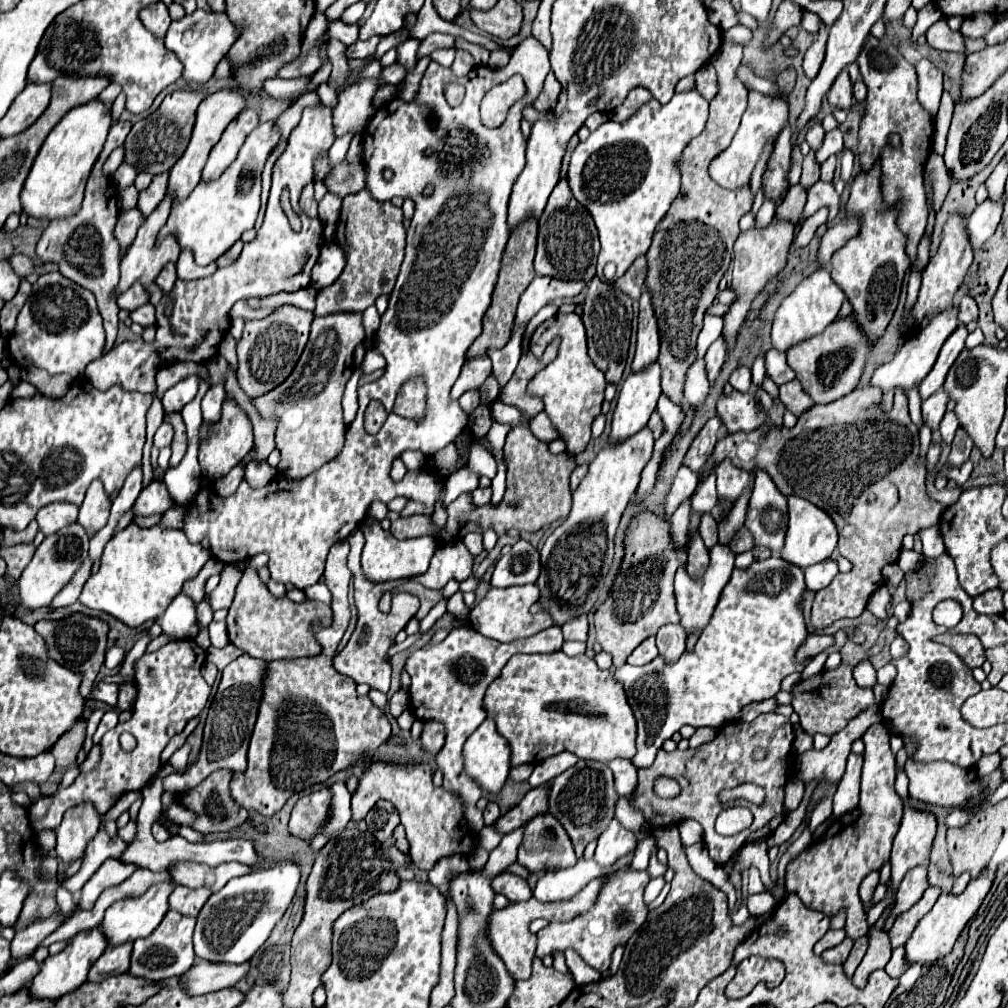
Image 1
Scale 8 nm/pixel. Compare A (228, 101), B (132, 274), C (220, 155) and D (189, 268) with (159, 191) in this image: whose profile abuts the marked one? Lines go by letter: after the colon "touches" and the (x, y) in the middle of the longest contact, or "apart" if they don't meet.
A: touches (167, 183)
B: touches (157, 206)
C: apart
D: apart

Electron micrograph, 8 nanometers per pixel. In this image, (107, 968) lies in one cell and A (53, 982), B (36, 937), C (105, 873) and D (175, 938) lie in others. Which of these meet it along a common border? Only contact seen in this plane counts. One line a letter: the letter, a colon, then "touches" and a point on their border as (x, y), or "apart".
A: touches (94, 962)
B: apart
C: apart
D: touches (130, 957)

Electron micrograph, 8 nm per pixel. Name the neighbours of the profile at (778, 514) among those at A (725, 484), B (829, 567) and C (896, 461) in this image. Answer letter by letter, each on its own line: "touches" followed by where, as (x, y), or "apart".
A: touches (753, 480)
B: apart
C: touches (772, 481)

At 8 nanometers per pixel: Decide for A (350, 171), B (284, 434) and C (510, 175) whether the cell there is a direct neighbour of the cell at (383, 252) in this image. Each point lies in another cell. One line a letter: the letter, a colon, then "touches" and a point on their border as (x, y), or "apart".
A: touches (353, 192)
B: touches (338, 312)
C: touches (401, 264)

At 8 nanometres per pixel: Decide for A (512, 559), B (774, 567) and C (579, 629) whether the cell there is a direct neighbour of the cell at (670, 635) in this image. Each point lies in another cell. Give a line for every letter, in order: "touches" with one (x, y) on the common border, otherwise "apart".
A: apart
B: touches (674, 661)
C: apart

